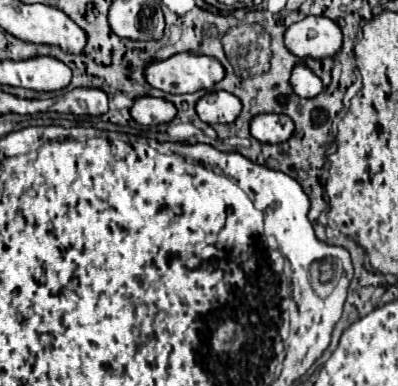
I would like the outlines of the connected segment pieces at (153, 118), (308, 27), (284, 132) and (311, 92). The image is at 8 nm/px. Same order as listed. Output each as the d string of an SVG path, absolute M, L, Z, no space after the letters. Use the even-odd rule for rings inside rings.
M144 96L144 98L138 98L132 106L132 118L138 122L138 124L144 124L144 126L154 126L154 124L166 124L166 122L172 122L176 118L176 108L174 104L162 100L162 98L152 98L152 96Z
M306 16L304 20L292 24L288 30L286 30L286 48L298 56L298 58L316 58L316 60L324 60L324 58L332 58L340 52L342 48L342 32L338 28L336 22L332 22L330 18L324 18L324 16ZM314 32L316 36L310 38L308 34Z
M260 114L250 124L252 136L262 144L282 144L294 132L294 122L286 114Z
M298 64L298 68L294 68L290 84L300 98L314 98L322 92L322 80L312 74L304 64Z

